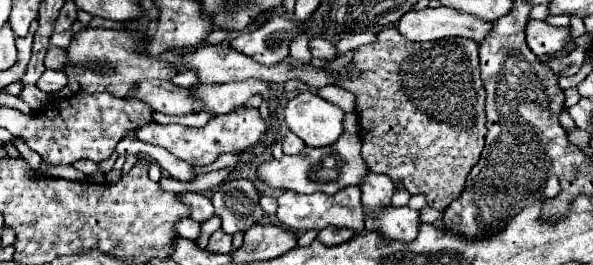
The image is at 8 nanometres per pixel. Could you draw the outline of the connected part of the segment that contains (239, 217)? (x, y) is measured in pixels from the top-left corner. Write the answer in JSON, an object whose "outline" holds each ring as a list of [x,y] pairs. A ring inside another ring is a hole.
{"outline":[[[224,181],[224,185],[214,191],[210,201],[216,209],[216,215],[222,219],[222,231],[228,235],[246,231],[262,219],[262,207],[258,203],[260,197],[252,181]]]}

